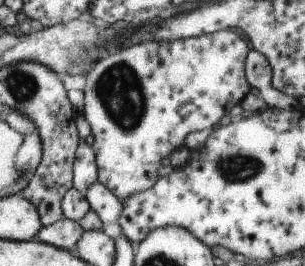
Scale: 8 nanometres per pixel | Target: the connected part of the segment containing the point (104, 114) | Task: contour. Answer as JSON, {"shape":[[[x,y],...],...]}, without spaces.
{"shape":[[[223,29],[174,41],[141,41],[114,50],[101,57],[85,71],[87,85],[83,89],[85,107],[82,114],[91,125],[95,142],[92,149],[98,168],[98,181],[119,200],[125,201],[137,191],[153,187],[159,179],[164,158],[183,147],[189,133],[216,128],[221,117],[239,106],[252,89],[245,76],[249,45],[235,31]]]}

